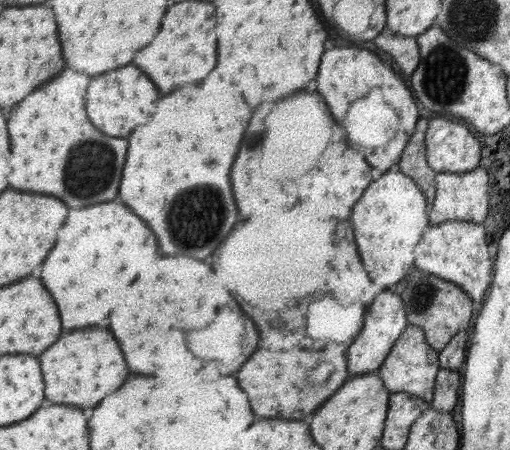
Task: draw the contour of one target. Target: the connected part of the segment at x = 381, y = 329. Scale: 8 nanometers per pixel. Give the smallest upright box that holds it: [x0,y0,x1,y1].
[345,289,408,376]

